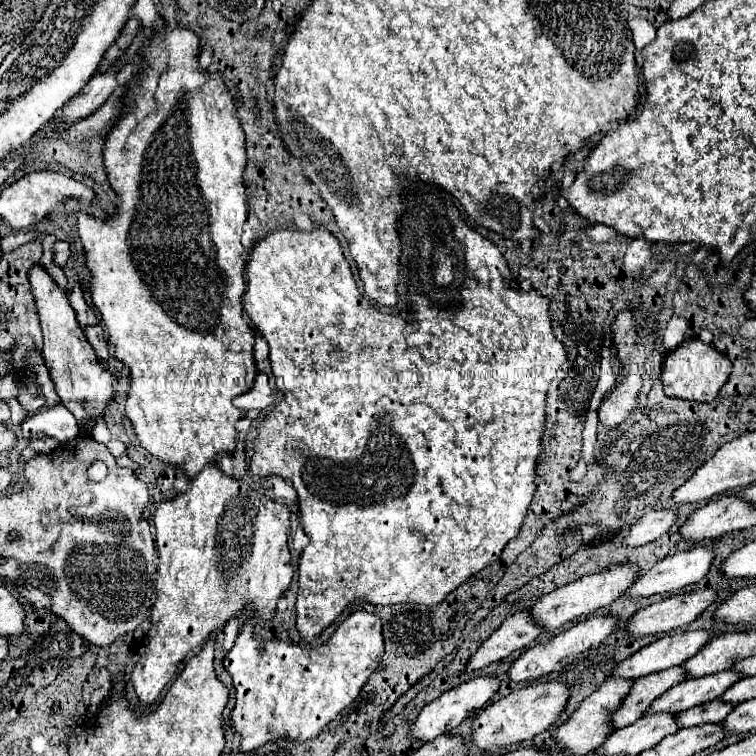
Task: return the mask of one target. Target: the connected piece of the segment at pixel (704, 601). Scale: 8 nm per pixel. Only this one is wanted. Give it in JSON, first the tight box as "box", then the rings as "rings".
{"box":[625,589,715,637],"rings":[[[699,589],[685,595],[667,597],[655,605],[639,609],[625,625],[627,637],[645,637],[675,631],[697,619],[715,601],[715,591]]]}

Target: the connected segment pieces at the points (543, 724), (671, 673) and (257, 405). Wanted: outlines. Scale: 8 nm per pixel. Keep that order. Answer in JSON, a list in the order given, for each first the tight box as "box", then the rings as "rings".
[{"box":[471,681,569,753],"rings":[[[559,681],[533,683],[525,689],[519,689],[519,691],[511,693],[511,695],[499,699],[499,701],[491,703],[489,707],[485,707],[479,713],[479,717],[473,719],[471,741],[477,749],[489,751],[489,753],[503,749],[503,747],[509,747],[509,745],[515,745],[515,743],[529,741],[535,735],[549,729],[557,721],[567,699],[569,699],[569,691]]]},{"box":[611,667,685,729],"rings":[[[671,667],[665,671],[635,679],[629,693],[611,715],[611,729],[621,729],[635,723],[659,695],[663,695],[667,689],[681,683],[683,679],[685,677],[681,667]]]},{"box":[233,373,277,411],"rings":[[[259,373],[259,377],[263,377],[263,379],[257,379],[255,385],[253,385],[247,393],[243,393],[243,395],[239,395],[239,397],[233,399],[233,405],[239,407],[241,411],[265,409],[265,407],[273,405],[275,397],[277,397],[277,395],[275,395],[275,389],[271,389],[271,387],[267,385],[267,377],[265,377],[263,373]]]}]

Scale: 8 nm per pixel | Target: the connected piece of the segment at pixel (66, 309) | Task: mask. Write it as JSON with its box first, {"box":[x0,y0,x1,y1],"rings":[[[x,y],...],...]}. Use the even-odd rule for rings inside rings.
{"box":[29,263,117,421],"rings":[[[41,263],[31,267],[29,283],[31,283],[31,293],[35,297],[37,315],[43,331],[43,359],[47,361],[47,367],[51,371],[55,391],[61,397],[61,403],[77,417],[77,421],[83,421],[87,417],[93,417],[95,421],[105,411],[109,399],[113,397],[117,381],[97,361],[97,355],[89,345],[67,301],[67,293],[55,283],[55,279],[47,273],[47,269]]]}

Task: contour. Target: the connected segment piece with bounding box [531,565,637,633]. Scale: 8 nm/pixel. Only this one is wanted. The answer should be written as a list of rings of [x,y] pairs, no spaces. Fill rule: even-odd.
[[[613,565],[613,569],[607,569],[605,573],[581,577],[573,583],[567,583],[565,587],[551,591],[549,595],[543,595],[539,601],[535,601],[535,605],[531,607],[531,617],[533,617],[533,621],[537,621],[537,625],[545,633],[553,633],[567,623],[573,623],[581,617],[595,613],[601,607],[607,607],[611,601],[615,601],[633,583],[635,577],[637,577],[635,565]]]

